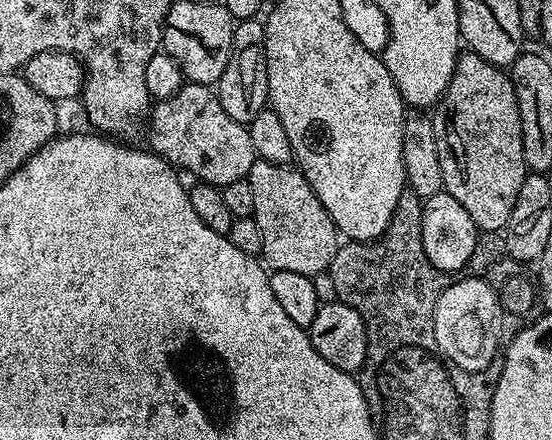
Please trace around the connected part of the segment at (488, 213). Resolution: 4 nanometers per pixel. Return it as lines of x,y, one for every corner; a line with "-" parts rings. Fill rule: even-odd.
468,50
460,54
443,98
433,108
431,124
437,137
437,157
441,161
443,190
457,197
461,205
465,205
465,213
473,217
480,232
502,232
509,221
509,213
513,213
517,193
521,193
521,185
529,174
521,141
521,113
517,109
517,93
511,84
510,74
504,68
485,61
485,57
476,51

